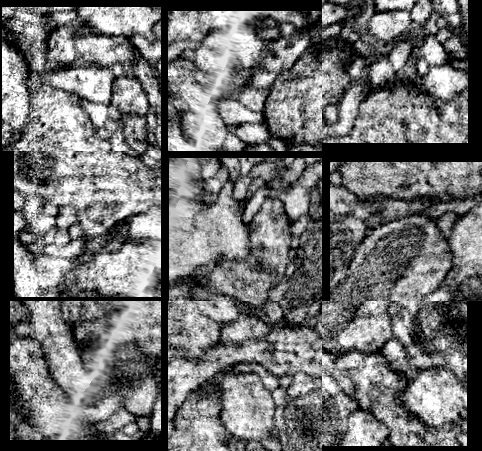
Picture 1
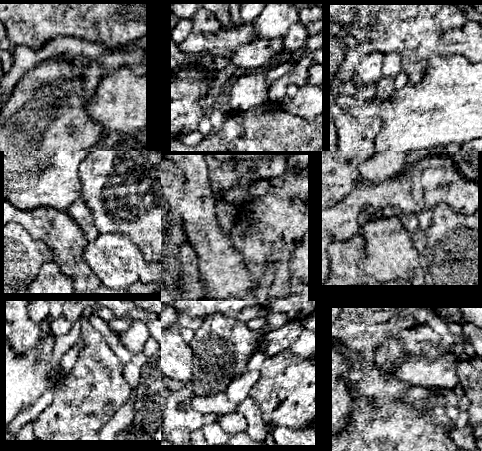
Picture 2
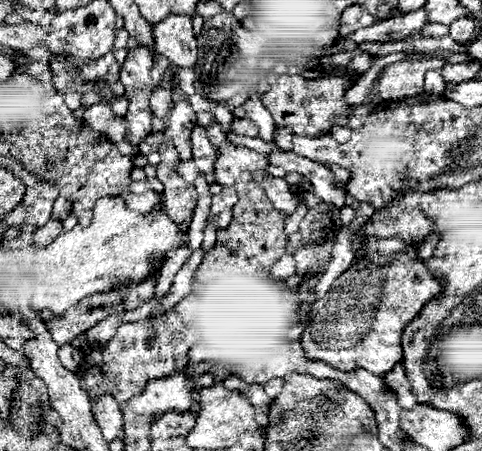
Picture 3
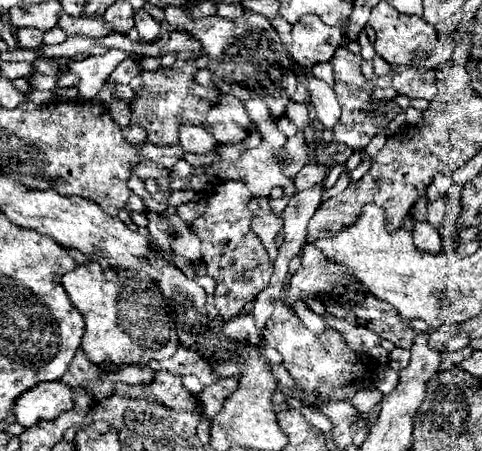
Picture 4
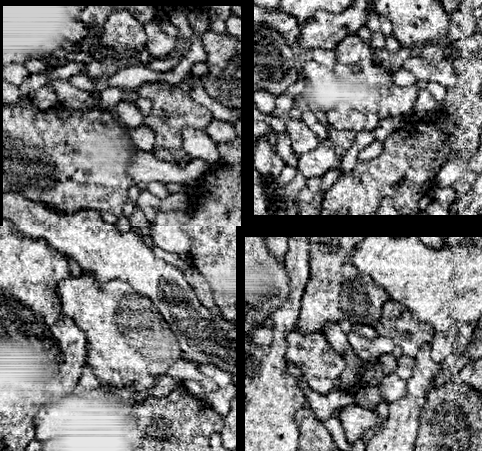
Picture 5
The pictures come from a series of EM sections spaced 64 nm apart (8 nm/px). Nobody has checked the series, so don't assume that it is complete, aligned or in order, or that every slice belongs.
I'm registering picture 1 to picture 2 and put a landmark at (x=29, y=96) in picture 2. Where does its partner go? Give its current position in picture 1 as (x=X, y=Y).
(x=377, y=253)

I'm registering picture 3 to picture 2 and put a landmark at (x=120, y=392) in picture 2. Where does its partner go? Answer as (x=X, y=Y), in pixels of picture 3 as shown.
(x=278, y=246)

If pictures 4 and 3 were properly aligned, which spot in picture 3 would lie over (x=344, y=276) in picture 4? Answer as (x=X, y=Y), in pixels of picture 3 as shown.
(x=117, y=272)

